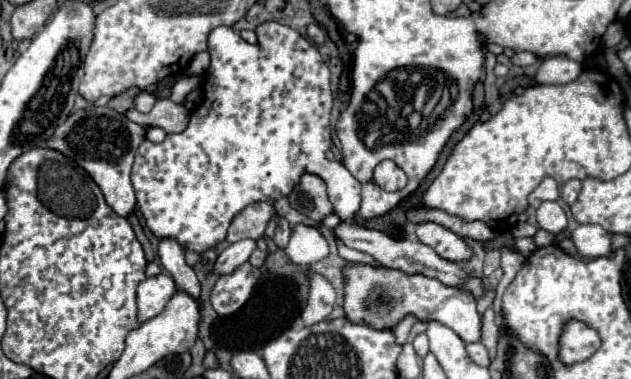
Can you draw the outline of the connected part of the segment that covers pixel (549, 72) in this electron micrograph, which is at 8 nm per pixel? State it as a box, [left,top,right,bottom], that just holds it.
[535,55,583,85]

